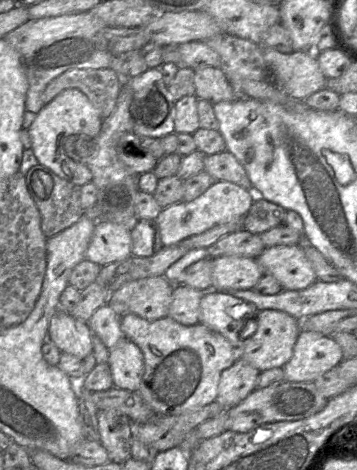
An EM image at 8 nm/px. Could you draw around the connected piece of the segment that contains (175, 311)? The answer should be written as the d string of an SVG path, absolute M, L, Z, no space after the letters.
M175 285L168 317L186 326L200 323L200 301L203 293L185 285Z

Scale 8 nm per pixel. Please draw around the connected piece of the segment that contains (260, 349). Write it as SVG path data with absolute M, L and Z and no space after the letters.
M260 310L255 318L256 332L244 338L244 346L238 356L260 372L283 367L292 357L300 334L300 322L278 310Z

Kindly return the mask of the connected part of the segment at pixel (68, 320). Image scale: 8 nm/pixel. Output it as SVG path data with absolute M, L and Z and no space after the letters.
M61 309L50 320L48 339L61 352L72 354L80 359L93 353L92 331L87 322L75 319Z

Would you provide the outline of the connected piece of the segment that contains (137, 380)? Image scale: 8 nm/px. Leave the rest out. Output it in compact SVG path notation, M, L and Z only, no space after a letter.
M124 337L108 350L113 385L130 392L138 391L144 373L144 358L140 348Z

